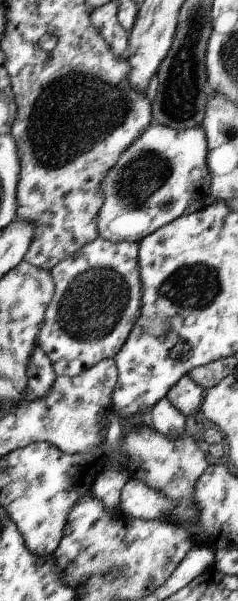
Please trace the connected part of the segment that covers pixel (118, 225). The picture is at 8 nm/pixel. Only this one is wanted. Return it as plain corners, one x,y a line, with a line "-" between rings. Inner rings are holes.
151,122
103,180
105,203
98,213
101,238
139,243
150,233
183,215
196,201
210,196
209,139
202,127
176,130

